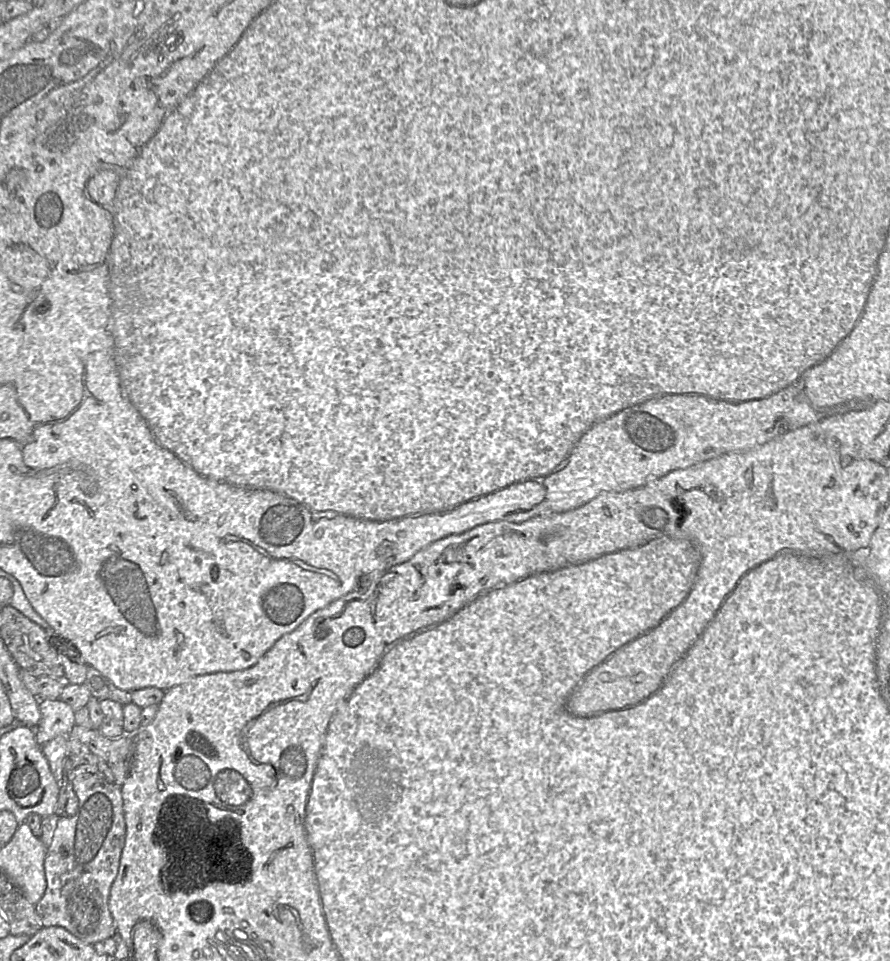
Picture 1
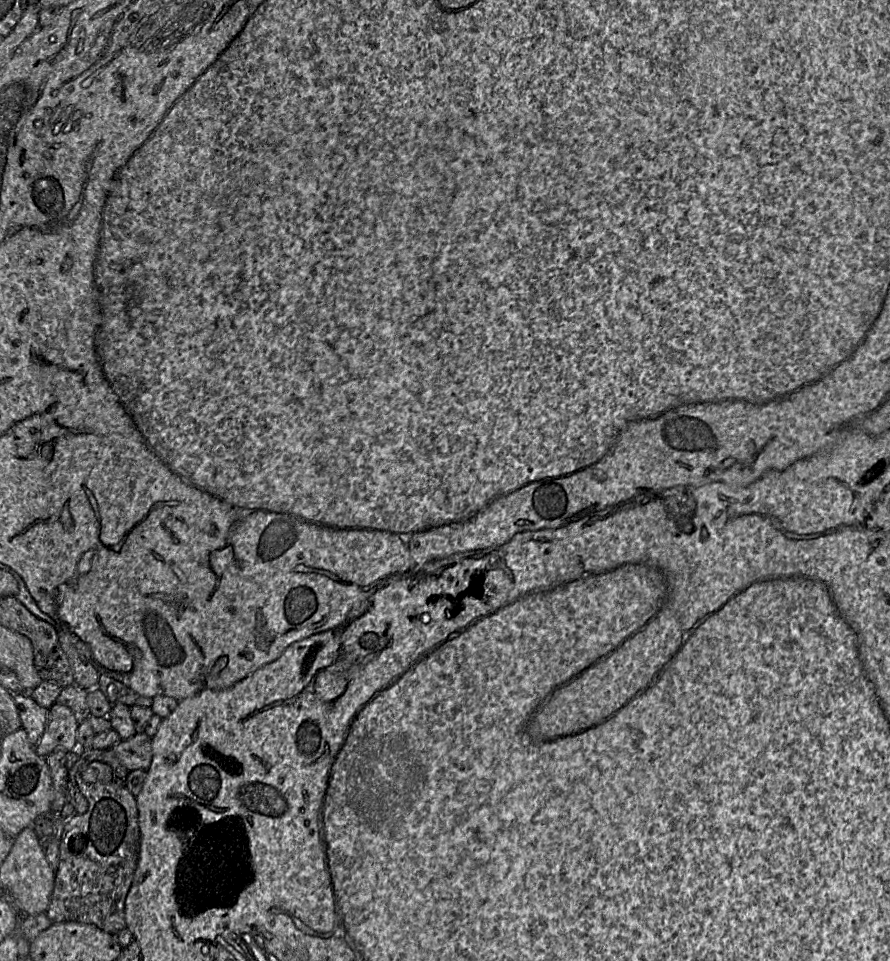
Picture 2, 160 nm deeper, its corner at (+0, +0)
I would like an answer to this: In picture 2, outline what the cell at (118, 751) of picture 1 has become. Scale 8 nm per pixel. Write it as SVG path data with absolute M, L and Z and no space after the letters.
M136 733L126 740L120 740L111 749L121 763L129 770L147 770L152 761L152 738L145 733Z

